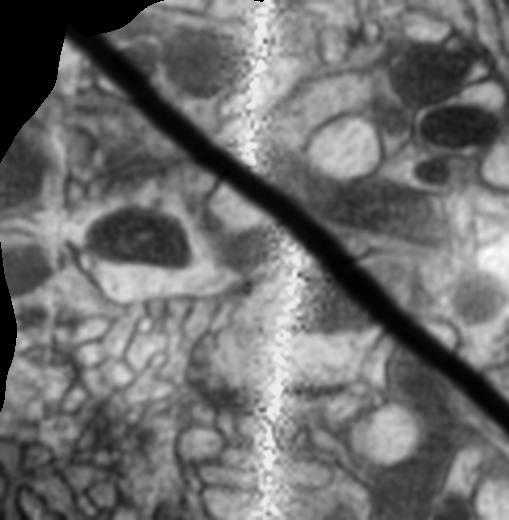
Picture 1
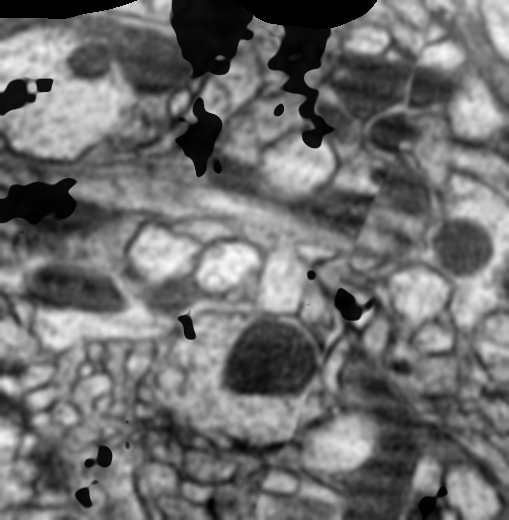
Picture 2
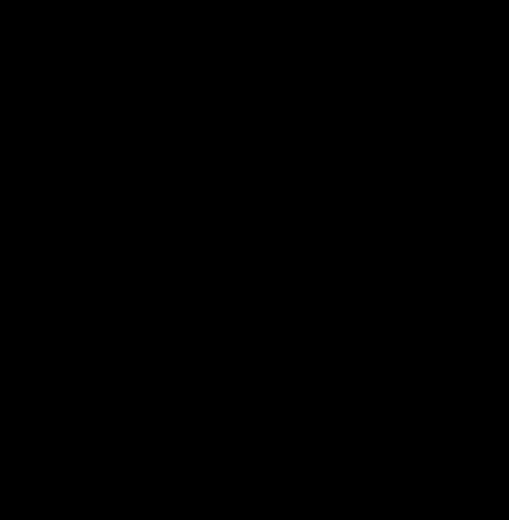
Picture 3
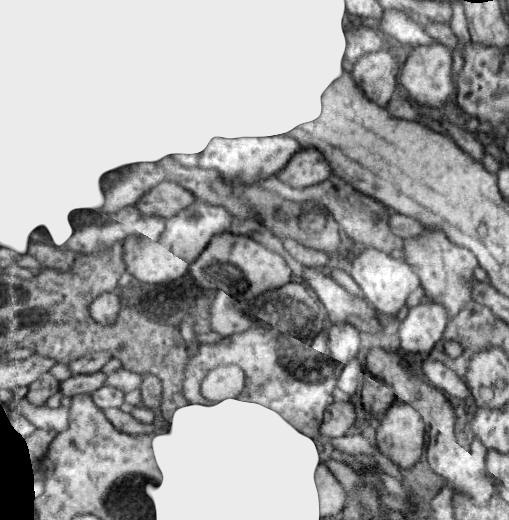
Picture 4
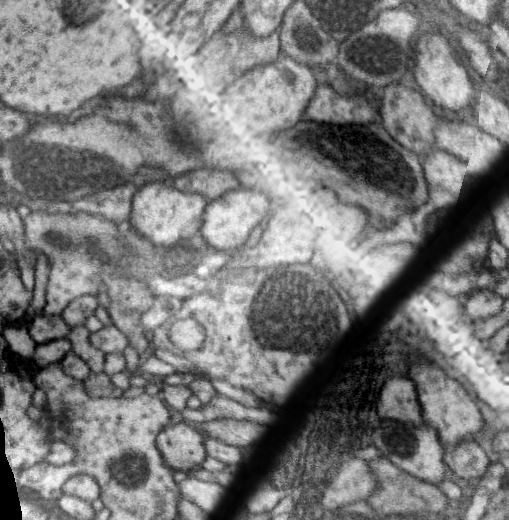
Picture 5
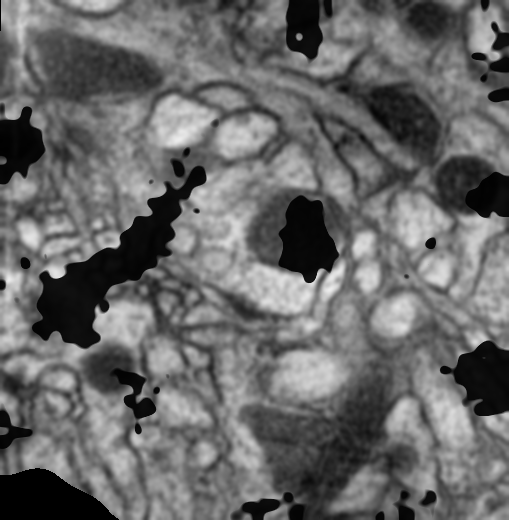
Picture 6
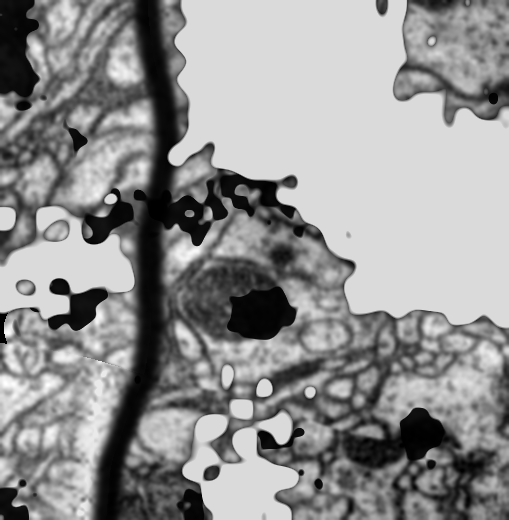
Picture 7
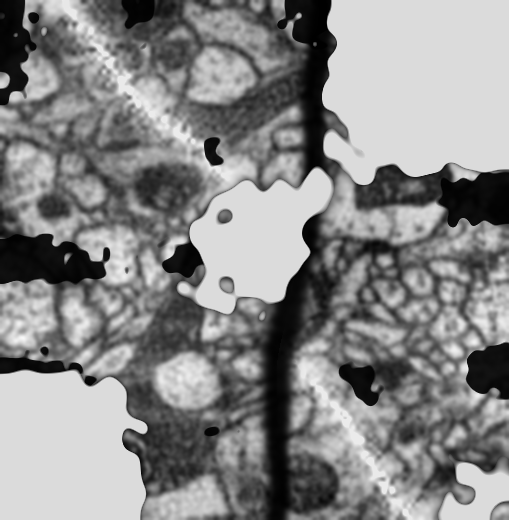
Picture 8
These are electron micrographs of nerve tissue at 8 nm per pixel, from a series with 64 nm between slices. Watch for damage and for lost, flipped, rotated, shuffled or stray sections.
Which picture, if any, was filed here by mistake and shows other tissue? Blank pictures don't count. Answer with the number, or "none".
none

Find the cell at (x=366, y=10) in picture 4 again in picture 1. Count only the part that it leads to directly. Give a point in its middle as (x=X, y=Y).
(x=422, y=29)

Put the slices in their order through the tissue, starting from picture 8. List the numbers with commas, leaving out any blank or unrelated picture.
8, 1, 2, 5, 6, 7, 4

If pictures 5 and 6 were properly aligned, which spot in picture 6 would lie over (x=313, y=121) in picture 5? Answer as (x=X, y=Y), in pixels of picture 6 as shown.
(x=362, y=76)

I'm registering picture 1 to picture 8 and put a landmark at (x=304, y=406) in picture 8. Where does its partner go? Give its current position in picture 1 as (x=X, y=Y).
(x=208, y=497)

